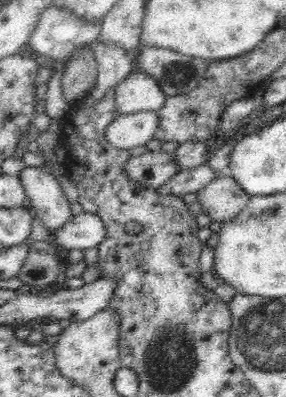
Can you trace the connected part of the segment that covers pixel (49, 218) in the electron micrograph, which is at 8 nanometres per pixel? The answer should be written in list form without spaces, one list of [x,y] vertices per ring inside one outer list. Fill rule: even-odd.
[[[25,165],[17,178],[31,202],[30,210],[41,219],[45,229],[59,228],[69,220],[72,214],[68,199],[59,187],[57,177],[45,166]]]

